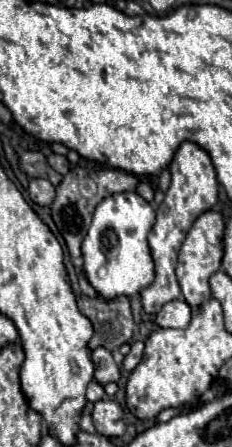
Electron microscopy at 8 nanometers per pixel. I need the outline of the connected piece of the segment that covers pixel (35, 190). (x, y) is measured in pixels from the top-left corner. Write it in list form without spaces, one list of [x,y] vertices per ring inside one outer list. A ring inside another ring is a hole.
[[[39,179],[39,181],[29,181],[29,197],[33,203],[37,205],[51,205],[53,197],[55,197],[55,187],[47,181],[47,179]]]

